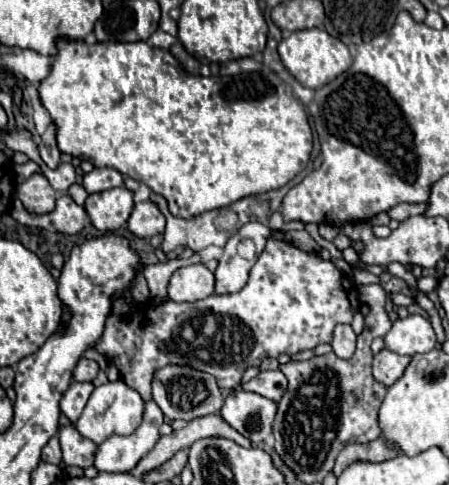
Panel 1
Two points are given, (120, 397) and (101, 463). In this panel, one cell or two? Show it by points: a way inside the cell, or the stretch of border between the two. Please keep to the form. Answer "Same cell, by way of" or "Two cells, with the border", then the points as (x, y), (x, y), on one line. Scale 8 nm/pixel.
Two cells, with the border (98, 446), (105, 439), (109, 439), (113, 435), (131, 435), (141, 424), (144, 402)

